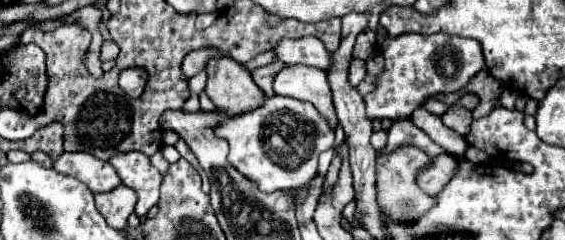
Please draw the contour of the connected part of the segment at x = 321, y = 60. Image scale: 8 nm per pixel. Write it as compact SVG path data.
M316 37L282 39L272 51L274 57L284 65L312 65L324 71L330 67L330 53Z

